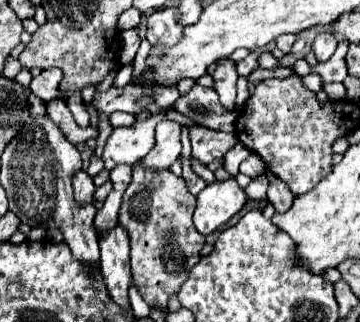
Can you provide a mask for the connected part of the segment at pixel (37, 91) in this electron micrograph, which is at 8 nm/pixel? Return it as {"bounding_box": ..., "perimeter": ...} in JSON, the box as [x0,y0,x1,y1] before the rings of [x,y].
{"bounding_box":[30,68,62,100],"perimeter":[[[48,68],[42,70],[38,76],[34,76],[32,84],[30,84],[30,92],[38,98],[46,100],[54,100],[60,96],[60,80],[62,80],[62,72],[60,68]]]}

